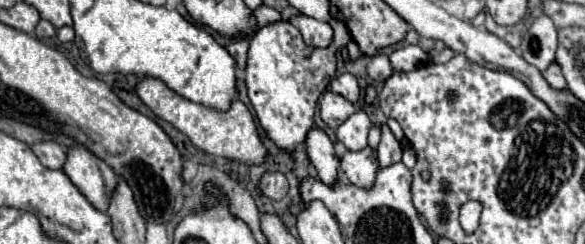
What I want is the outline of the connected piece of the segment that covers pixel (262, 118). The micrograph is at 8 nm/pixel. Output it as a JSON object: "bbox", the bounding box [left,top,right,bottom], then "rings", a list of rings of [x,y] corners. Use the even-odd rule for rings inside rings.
{"bbox":[244,19,350,151],"rings":[[[330,19],[330,25],[334,29],[334,39],[330,47],[324,49],[306,45],[300,31],[288,21],[268,23],[250,35],[248,61],[244,69],[248,97],[256,109],[260,125],[266,129],[266,135],[284,151],[294,151],[298,143],[304,143],[314,125],[312,117],[318,97],[328,89],[336,75],[336,51],[346,47],[350,41],[350,33],[342,21]]]}

